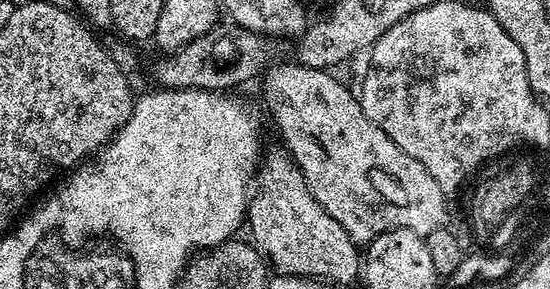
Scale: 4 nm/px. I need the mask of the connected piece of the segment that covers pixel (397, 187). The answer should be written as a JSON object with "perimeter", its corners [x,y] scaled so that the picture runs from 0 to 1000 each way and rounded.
{"perimeter":[[[531,218],[533,225],[502,225],[491,221],[480,242],[482,284],[476,287],[475,308],[482,318],[482,363],[489,374],[489,391],[496,401],[496,419],[504,429],[504,446],[511,457],[516,512],[522,519],[533,561],[547,581],[551,619],[558,633],[558,647],[565,647],[565,675],[573,675],[573,689],[580,689],[580,702],[587,716],[587,730],[595,730],[595,744],[602,744],[602,758],[609,758],[609,772],[622,779],[638,813],[638,827],[653,855],[669,851],[671,837],[680,834],[689,813],[696,813],[704,799],[718,799],[720,792],[753,792],[762,810],[782,806],[793,792],[804,789],[811,775],[809,765],[816,751],[816,709],[813,675],[804,654],[796,654],[791,630],[784,619],[784,606],[776,592],[776,578],[769,578],[769,564],[762,564],[755,550],[747,550],[747,536],[740,536],[740,522],[733,522],[713,488],[696,453],[689,453],[689,439],[682,439],[682,426],[675,426],[675,412],[667,412],[667,398],[660,398],[660,370],[655,346],[625,294],[620,280],[611,280],[604,263],[604,249],[575,239],[573,232],[558,232],[545,218]]]}

